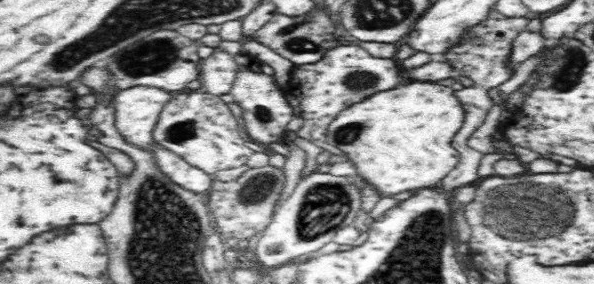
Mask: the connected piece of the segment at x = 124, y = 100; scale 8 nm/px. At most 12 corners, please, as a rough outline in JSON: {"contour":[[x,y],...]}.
{"contour":[[149,86],[113,96],[114,126],[154,152],[153,126],[171,93]]}

